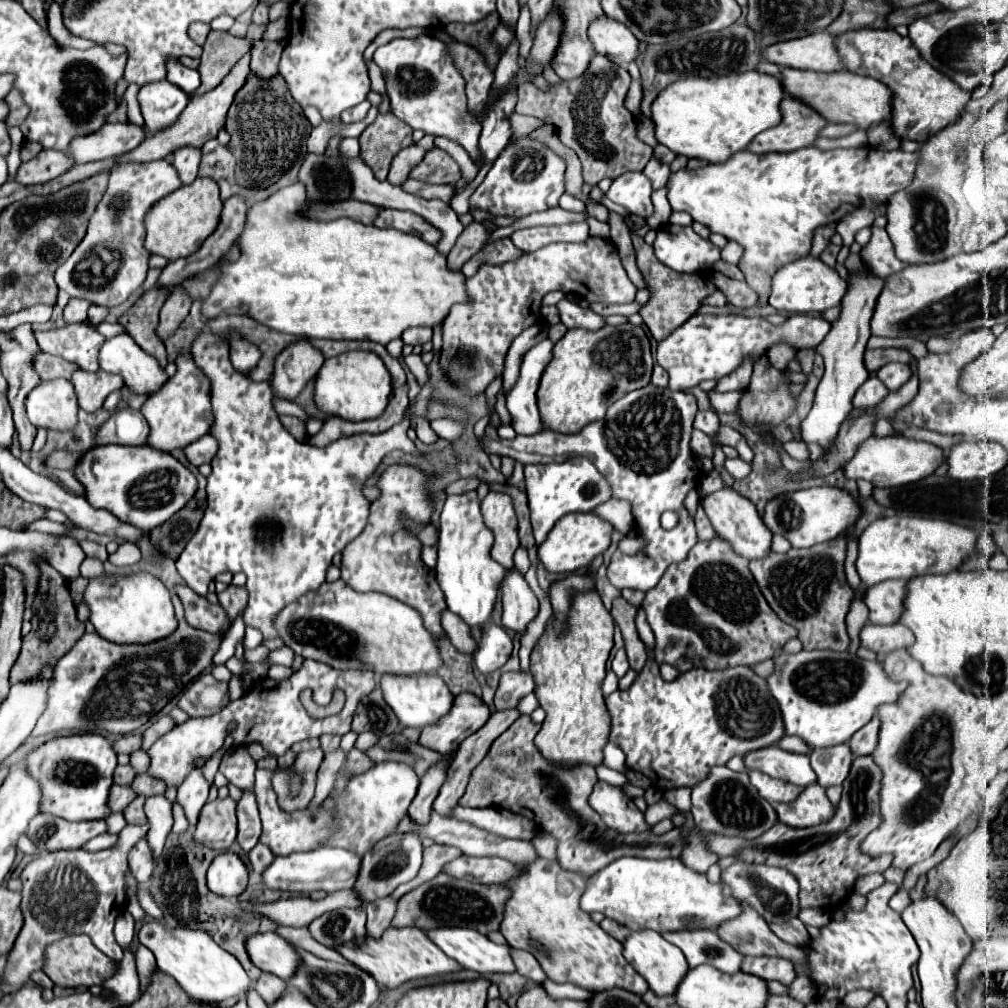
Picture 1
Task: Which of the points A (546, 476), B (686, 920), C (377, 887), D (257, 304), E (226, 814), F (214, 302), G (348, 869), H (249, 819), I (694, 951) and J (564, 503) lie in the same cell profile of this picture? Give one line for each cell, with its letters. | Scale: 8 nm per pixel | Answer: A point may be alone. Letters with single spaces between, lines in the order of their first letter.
A J
B
C
D F
E
G
H
I

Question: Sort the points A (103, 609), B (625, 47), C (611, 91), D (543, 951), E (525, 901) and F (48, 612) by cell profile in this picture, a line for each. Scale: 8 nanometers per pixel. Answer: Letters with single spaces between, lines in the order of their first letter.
A
B
C
D E
F

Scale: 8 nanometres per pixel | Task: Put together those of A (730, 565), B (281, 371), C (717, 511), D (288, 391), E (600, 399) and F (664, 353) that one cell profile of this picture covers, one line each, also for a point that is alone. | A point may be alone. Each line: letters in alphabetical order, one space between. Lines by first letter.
A
B D
C
E
F

